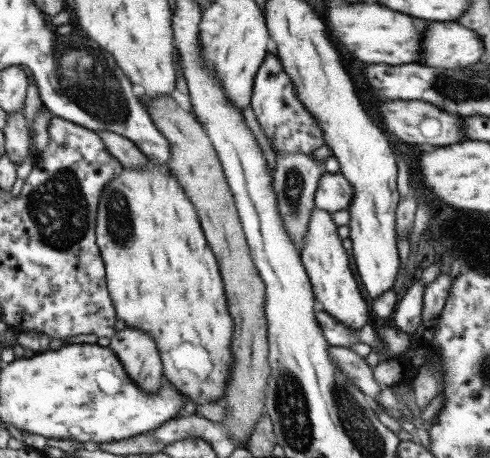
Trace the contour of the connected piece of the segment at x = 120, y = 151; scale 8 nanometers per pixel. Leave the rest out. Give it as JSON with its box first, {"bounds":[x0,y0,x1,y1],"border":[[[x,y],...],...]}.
{"bounds":[96,131,149,170],"border":[[[112,131],[96,132],[104,139],[108,147],[107,151],[115,156],[116,159],[119,159],[124,168],[130,168],[131,170],[147,168],[147,164],[149,164],[148,157],[143,154],[143,151],[131,139]]]}

